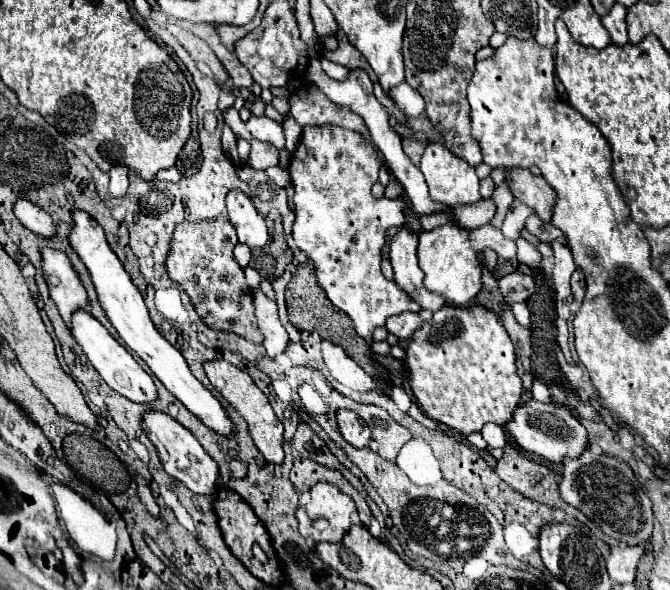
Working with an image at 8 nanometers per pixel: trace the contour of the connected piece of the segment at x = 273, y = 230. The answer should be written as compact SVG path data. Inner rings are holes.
M270 211L266 215L266 225L268 225L270 241L262 249L252 249L250 267L254 267L262 275L262 279L272 281L284 273L286 265L292 263L292 251L286 245L282 217L278 211Z

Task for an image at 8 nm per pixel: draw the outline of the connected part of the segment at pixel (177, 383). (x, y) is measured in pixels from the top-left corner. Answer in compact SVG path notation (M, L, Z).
M74 211L74 227L70 231L70 243L76 249L76 253L80 255L80 259L84 261L84 265L90 271L92 283L96 287L98 299L110 319L110 323L116 327L120 339L152 369L152 373L162 381L162 385L192 413L196 415L210 431L222 435L222 437L230 437L234 433L234 423L230 421L226 409L222 407L222 403L192 375L186 359L182 357L182 353L172 347L162 333L154 327L148 309L144 305L142 293L138 291L138 287L132 283L130 275L126 273L124 265L120 263L120 259L116 257L116 253L110 249L102 227L84 211Z

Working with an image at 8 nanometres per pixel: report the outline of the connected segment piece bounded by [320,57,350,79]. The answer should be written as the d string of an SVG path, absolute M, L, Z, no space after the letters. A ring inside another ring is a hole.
M322 57L320 63L322 63L322 71L324 71L328 77L332 77L332 79L344 79L344 77L348 75L348 71L350 71L350 69L346 69L346 67L342 67L342 65L336 65L336 63L328 61L326 57Z

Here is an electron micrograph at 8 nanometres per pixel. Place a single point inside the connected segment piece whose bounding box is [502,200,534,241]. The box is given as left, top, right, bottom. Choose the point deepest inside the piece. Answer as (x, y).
(514, 223)

